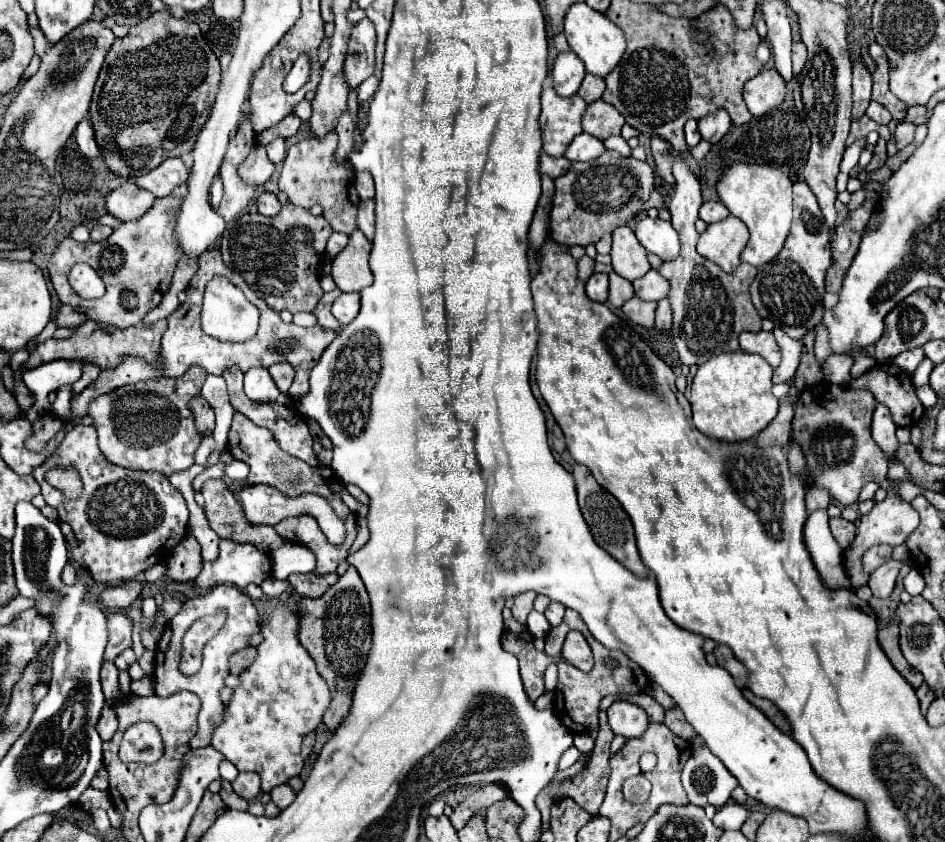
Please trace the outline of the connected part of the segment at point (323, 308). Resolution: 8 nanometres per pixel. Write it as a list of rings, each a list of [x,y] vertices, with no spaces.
[[[335,288],[333,292],[323,294],[321,300],[319,300],[319,304],[317,304],[317,308],[313,310],[313,314],[315,314],[315,318],[317,318],[317,324],[323,326],[323,328],[329,328],[329,330],[335,330],[335,332],[341,330],[341,324],[333,318],[333,314],[331,314],[331,304],[333,304],[333,300],[335,300],[339,294],[341,294],[339,288]]]

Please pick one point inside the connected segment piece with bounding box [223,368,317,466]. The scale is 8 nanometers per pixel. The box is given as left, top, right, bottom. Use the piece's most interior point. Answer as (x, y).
(284, 423)

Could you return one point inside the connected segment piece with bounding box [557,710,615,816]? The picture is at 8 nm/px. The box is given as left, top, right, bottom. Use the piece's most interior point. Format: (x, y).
(587, 788)

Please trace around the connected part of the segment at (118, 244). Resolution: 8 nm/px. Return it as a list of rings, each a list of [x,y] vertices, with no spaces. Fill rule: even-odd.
[[[179,186],[167,198],[157,198],[151,210],[143,214],[139,220],[123,222],[107,240],[101,242],[75,242],[65,238],[53,252],[49,262],[49,274],[53,288],[63,304],[71,304],[77,312],[85,314],[89,320],[95,320],[102,326],[112,325],[125,329],[139,326],[147,312],[154,309],[168,292],[175,266],[181,258],[181,250],[177,250],[175,240],[175,224],[177,224],[177,210],[187,194],[185,186]],[[73,262],[87,262],[101,280],[105,282],[105,294],[99,300],[81,300],[71,286],[67,286],[69,266]]]

